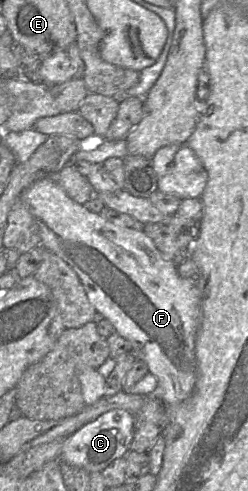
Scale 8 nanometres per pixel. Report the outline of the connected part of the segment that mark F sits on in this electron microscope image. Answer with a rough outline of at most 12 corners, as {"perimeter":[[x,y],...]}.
{"perimeter":[[54,176],[20,199],[158,380],[193,393],[198,282]]}

